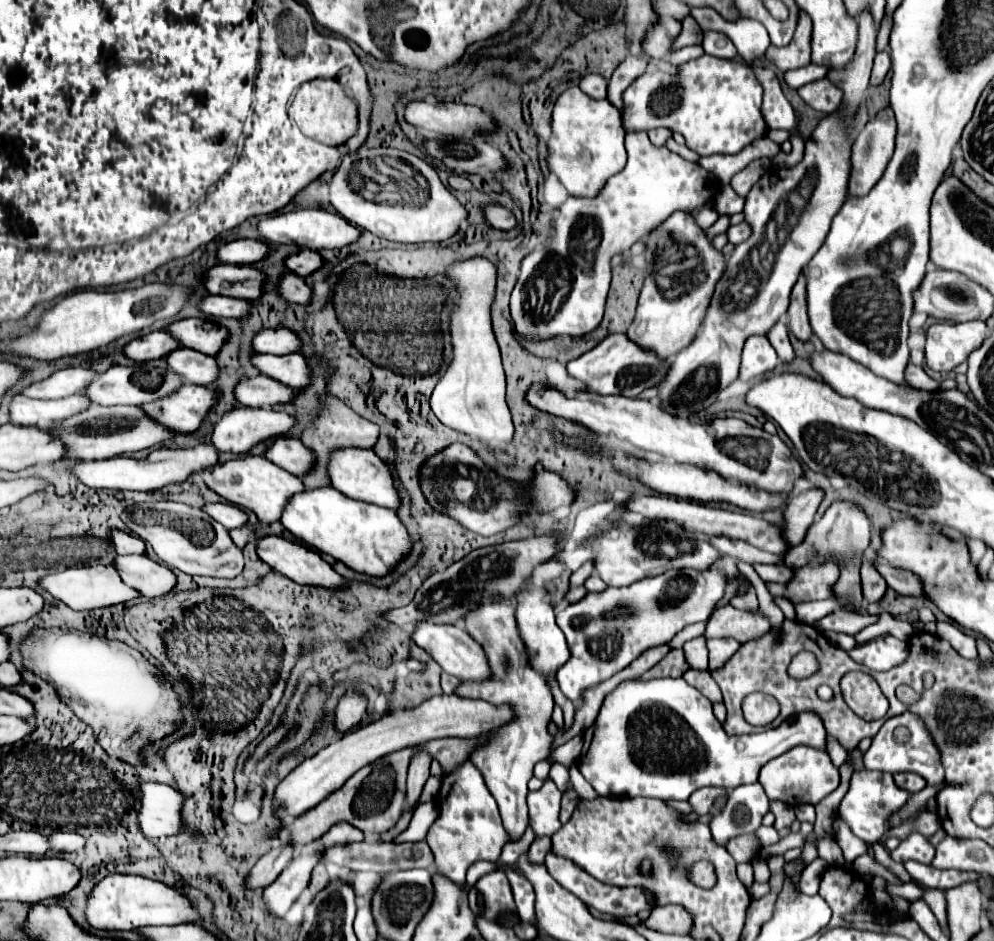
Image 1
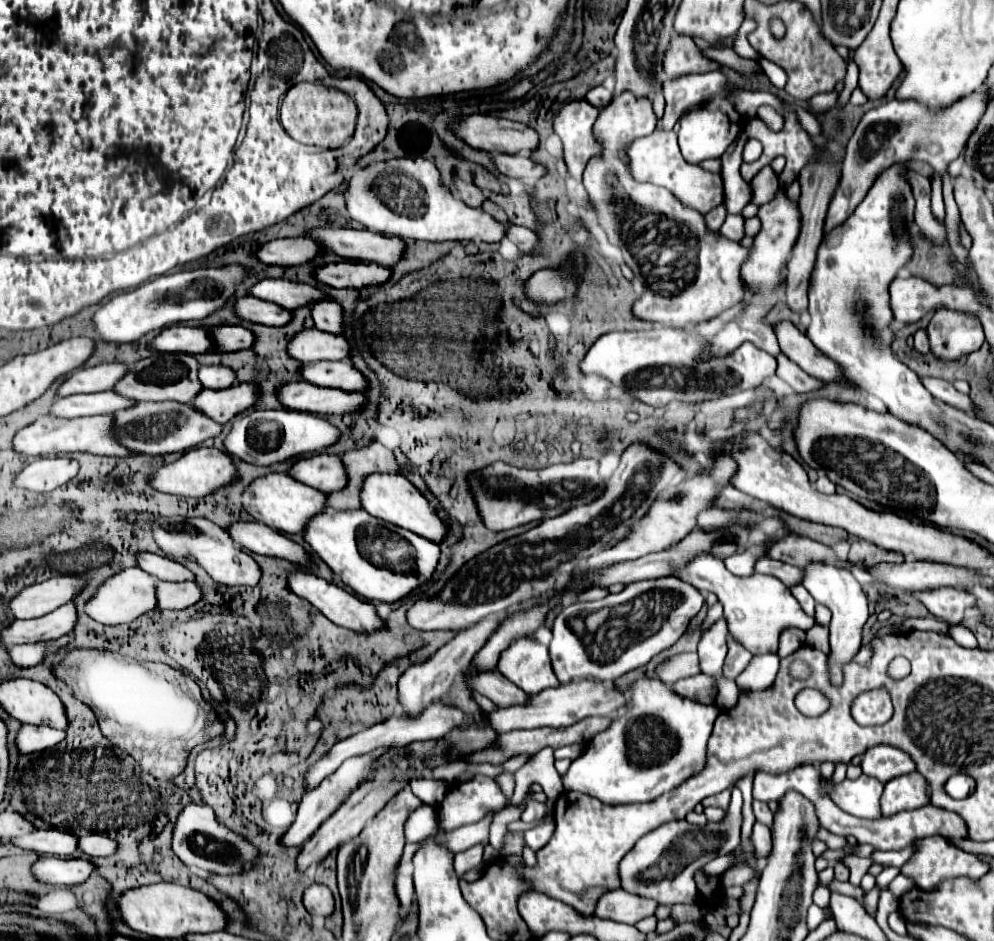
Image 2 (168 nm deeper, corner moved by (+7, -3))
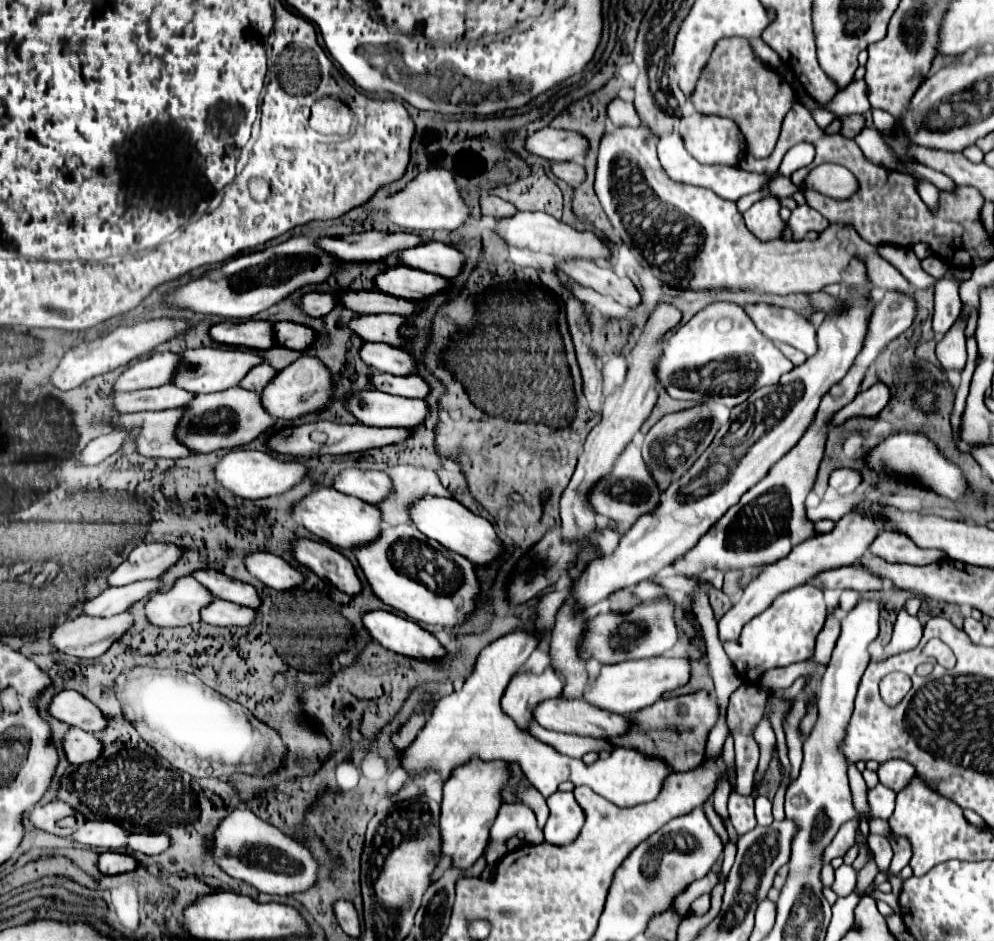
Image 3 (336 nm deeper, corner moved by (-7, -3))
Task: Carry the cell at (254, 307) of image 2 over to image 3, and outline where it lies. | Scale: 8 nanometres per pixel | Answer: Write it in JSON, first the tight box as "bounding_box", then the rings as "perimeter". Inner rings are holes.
{"bounding_box":[298,292,338,318],"perimeter":[[[308,292],[298,302],[300,310],[312,318],[320,318],[328,314],[336,304],[338,304],[336,294],[318,294],[318,292]]]}

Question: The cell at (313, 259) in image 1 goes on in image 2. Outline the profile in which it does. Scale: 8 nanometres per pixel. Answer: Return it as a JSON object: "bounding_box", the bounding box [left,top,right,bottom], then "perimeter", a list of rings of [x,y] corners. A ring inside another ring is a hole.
{"bounding_box":[316,262,392,288],"perimeter":[[[338,262],[326,264],[316,270],[318,282],[332,286],[332,288],[368,288],[380,286],[392,276],[392,270],[380,264],[366,264],[366,262]]]}

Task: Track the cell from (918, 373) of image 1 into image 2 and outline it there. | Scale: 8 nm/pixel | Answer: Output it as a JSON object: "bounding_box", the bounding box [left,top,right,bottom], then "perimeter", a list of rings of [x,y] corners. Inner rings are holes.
{"bounding_box":[922,378,976,412],"perimeter":[[[922,378],[922,384],[926,386],[926,390],[930,394],[934,394],[936,398],[940,398],[942,402],[954,406],[954,408],[960,408],[964,412],[974,412],[976,406],[974,402],[970,400],[968,394],[960,394],[950,382],[946,380],[936,380],[936,378]]]}

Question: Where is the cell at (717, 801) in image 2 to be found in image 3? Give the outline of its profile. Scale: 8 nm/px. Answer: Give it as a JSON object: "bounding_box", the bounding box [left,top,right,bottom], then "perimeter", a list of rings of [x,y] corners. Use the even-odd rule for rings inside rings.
{"bounding_box":[728,683,768,796],"perimeter":[[[743,683],[736,691],[732,693],[728,704],[728,727],[734,732],[734,744],[736,744],[736,764],[738,766],[746,766],[746,772],[738,772],[736,778],[736,786],[734,792],[742,794],[742,796],[750,796],[752,794],[752,778],[758,766],[758,744],[752,738],[752,728],[762,720],[762,712],[764,712],[764,704],[766,704],[766,696],[768,692],[762,690],[756,684]]]}

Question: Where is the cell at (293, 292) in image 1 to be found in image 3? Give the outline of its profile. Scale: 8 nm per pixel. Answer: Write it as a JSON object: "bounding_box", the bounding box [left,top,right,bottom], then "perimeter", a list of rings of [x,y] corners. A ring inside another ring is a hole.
{"bounding_box":[346,314,404,346],"perimeter":[[[362,314],[354,316],[350,322],[346,322],[348,330],[354,330],[356,336],[360,336],[366,342],[386,342],[390,346],[402,346],[404,338],[400,338],[398,328],[404,324],[402,316],[394,314]]]}

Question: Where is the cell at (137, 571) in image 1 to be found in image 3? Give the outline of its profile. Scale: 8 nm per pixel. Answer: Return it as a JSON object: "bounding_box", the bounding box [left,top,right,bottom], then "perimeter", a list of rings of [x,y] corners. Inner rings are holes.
{"bounding_box":[200,598,254,626],"perimeter":[[[212,598],[208,606],[204,606],[200,616],[204,622],[214,624],[214,626],[246,626],[254,622],[252,608],[232,604],[228,600],[218,600],[218,598]]]}

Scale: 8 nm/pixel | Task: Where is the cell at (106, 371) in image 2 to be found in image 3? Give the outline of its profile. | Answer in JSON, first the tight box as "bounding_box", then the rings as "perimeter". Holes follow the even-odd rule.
{"bounding_box":[114,352,178,392],"perimeter":[[[162,352],[152,354],[148,358],[132,360],[126,370],[116,378],[114,390],[116,392],[130,392],[140,388],[154,388],[162,384],[170,384],[174,370],[178,366],[178,354]]]}

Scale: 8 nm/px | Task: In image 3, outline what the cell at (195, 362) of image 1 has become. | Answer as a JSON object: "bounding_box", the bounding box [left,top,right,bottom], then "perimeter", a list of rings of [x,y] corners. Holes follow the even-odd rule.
{"bounding_box":[238,364,276,392],"perimeter":[[[258,364],[258,366],[254,366],[254,368],[244,376],[244,380],[240,380],[238,386],[244,388],[244,390],[256,390],[256,392],[260,392],[274,374],[276,374],[276,370],[272,370],[272,366],[268,366],[268,364]]]}

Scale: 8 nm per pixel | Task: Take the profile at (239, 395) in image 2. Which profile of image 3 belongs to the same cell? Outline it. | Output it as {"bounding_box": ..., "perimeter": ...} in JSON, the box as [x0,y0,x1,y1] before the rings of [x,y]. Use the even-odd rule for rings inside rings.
{"bounding_box":[260,354,332,420],"perimeter":[[[302,354],[294,364],[280,370],[272,378],[272,382],[268,382],[268,386],[264,386],[264,390],[260,392],[260,402],[274,418],[294,420],[302,414],[320,410],[330,398],[330,388],[332,388],[332,380],[326,366],[318,358]]]}

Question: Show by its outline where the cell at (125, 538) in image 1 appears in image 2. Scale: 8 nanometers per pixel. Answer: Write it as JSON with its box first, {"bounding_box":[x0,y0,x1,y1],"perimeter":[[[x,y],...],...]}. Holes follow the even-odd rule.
{"bounding_box":[138,554,196,582],"perimeter":[[[138,554],[138,568],[158,576],[164,582],[196,582],[194,574],[186,566],[158,554]]]}

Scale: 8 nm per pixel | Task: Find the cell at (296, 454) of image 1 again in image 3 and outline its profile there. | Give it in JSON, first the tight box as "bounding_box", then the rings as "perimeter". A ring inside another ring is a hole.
{"bounding_box":[332,468,390,504],"perimeter":[[[348,468],[334,476],[332,488],[362,498],[364,502],[376,504],[390,492],[390,480],[384,472],[378,470],[360,470],[360,468]]]}

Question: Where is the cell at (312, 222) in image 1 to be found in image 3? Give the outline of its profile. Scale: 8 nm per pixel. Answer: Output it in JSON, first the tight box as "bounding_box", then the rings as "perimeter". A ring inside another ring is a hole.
{"bounding_box":[396,240,464,278],"perimeter":[[[426,240],[408,250],[398,250],[396,256],[400,258],[404,266],[420,268],[420,270],[444,276],[444,278],[456,276],[464,264],[462,252],[436,240]]]}

